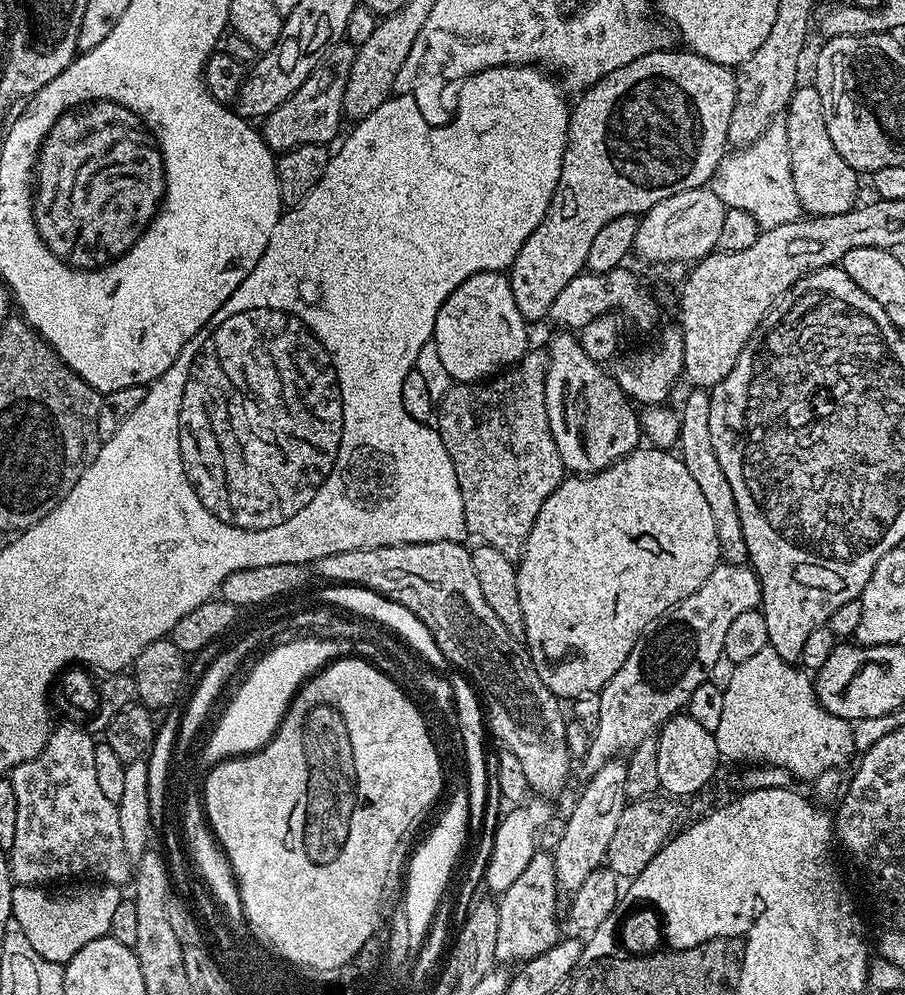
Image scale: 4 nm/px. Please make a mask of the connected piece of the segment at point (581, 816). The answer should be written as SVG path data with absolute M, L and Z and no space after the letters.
M607 760L599 765L600 768L592 776L592 781L580 788L572 805L567 813L568 821L564 824L564 833L560 836L560 841L556 844L556 852L552 856L554 862L554 870L556 871L556 886L561 893L571 894L578 890L578 886L582 886L582 882L588 877L592 871L601 867L605 863L608 855L608 847L610 846L610 838L614 838L614 830L618 826L618 818L622 818L622 810L626 803L624 794L624 783L626 782L627 763L616 760Z

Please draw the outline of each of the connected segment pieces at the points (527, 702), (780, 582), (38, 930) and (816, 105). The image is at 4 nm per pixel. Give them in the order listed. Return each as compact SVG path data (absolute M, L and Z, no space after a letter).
M434 540L421 544L388 544L385 548L355 548L317 560L314 568L322 579L332 580L328 582L340 586L371 588L387 596L392 603L409 608L428 627L445 661L449 665L453 664L452 668L463 673L478 689L486 709L486 724L491 735L493 732L504 743L503 747L513 752L518 762L522 762L522 770L529 785L542 792L559 793L568 784L570 762L564 737L566 717L560 713L561 701L542 682L542 678L538 678L521 641L512 636L498 614L490 610L486 597L482 595L482 586L478 586L478 578L474 574L472 553L467 547L464 549L464 546L455 540Z
M750 556L750 564L760 580L760 602L770 647L784 660L799 661L812 631L827 625L834 610L842 606L842 601L832 600L828 588L820 588L820 584L804 584L804 580L796 580L796 572L792 572L788 564L780 564L776 556Z
M115 885L92 887L96 888L80 888L77 892L52 892L56 890L49 890L44 886L13 887L12 919L18 922L18 926L22 926L30 946L34 946L34 950L38 950L42 958L63 966L70 958L74 958L74 954L78 954L78 950L82 950L82 946L108 935L110 921L114 919L114 910L122 898L122 892Z
M797 87L795 94L790 98L782 123L786 130L786 141L789 142L790 166L801 209L812 216L833 216L849 211L857 203L858 173L845 162L842 154L838 154L838 150L834 150L834 142L830 142L830 130L826 130L826 118L822 114L822 98L818 98L816 87Z

